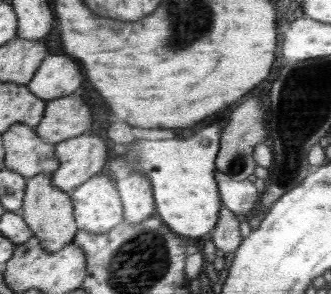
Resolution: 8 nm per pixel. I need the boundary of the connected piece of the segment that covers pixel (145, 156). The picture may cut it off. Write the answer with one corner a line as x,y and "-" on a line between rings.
209,125
183,139
169,135
163,141
135,140
125,143
127,151
119,155
131,172
143,172
151,180
157,215
171,231
192,242
212,231
222,209
219,188
215,182
215,161
219,153
221,131
220,125

